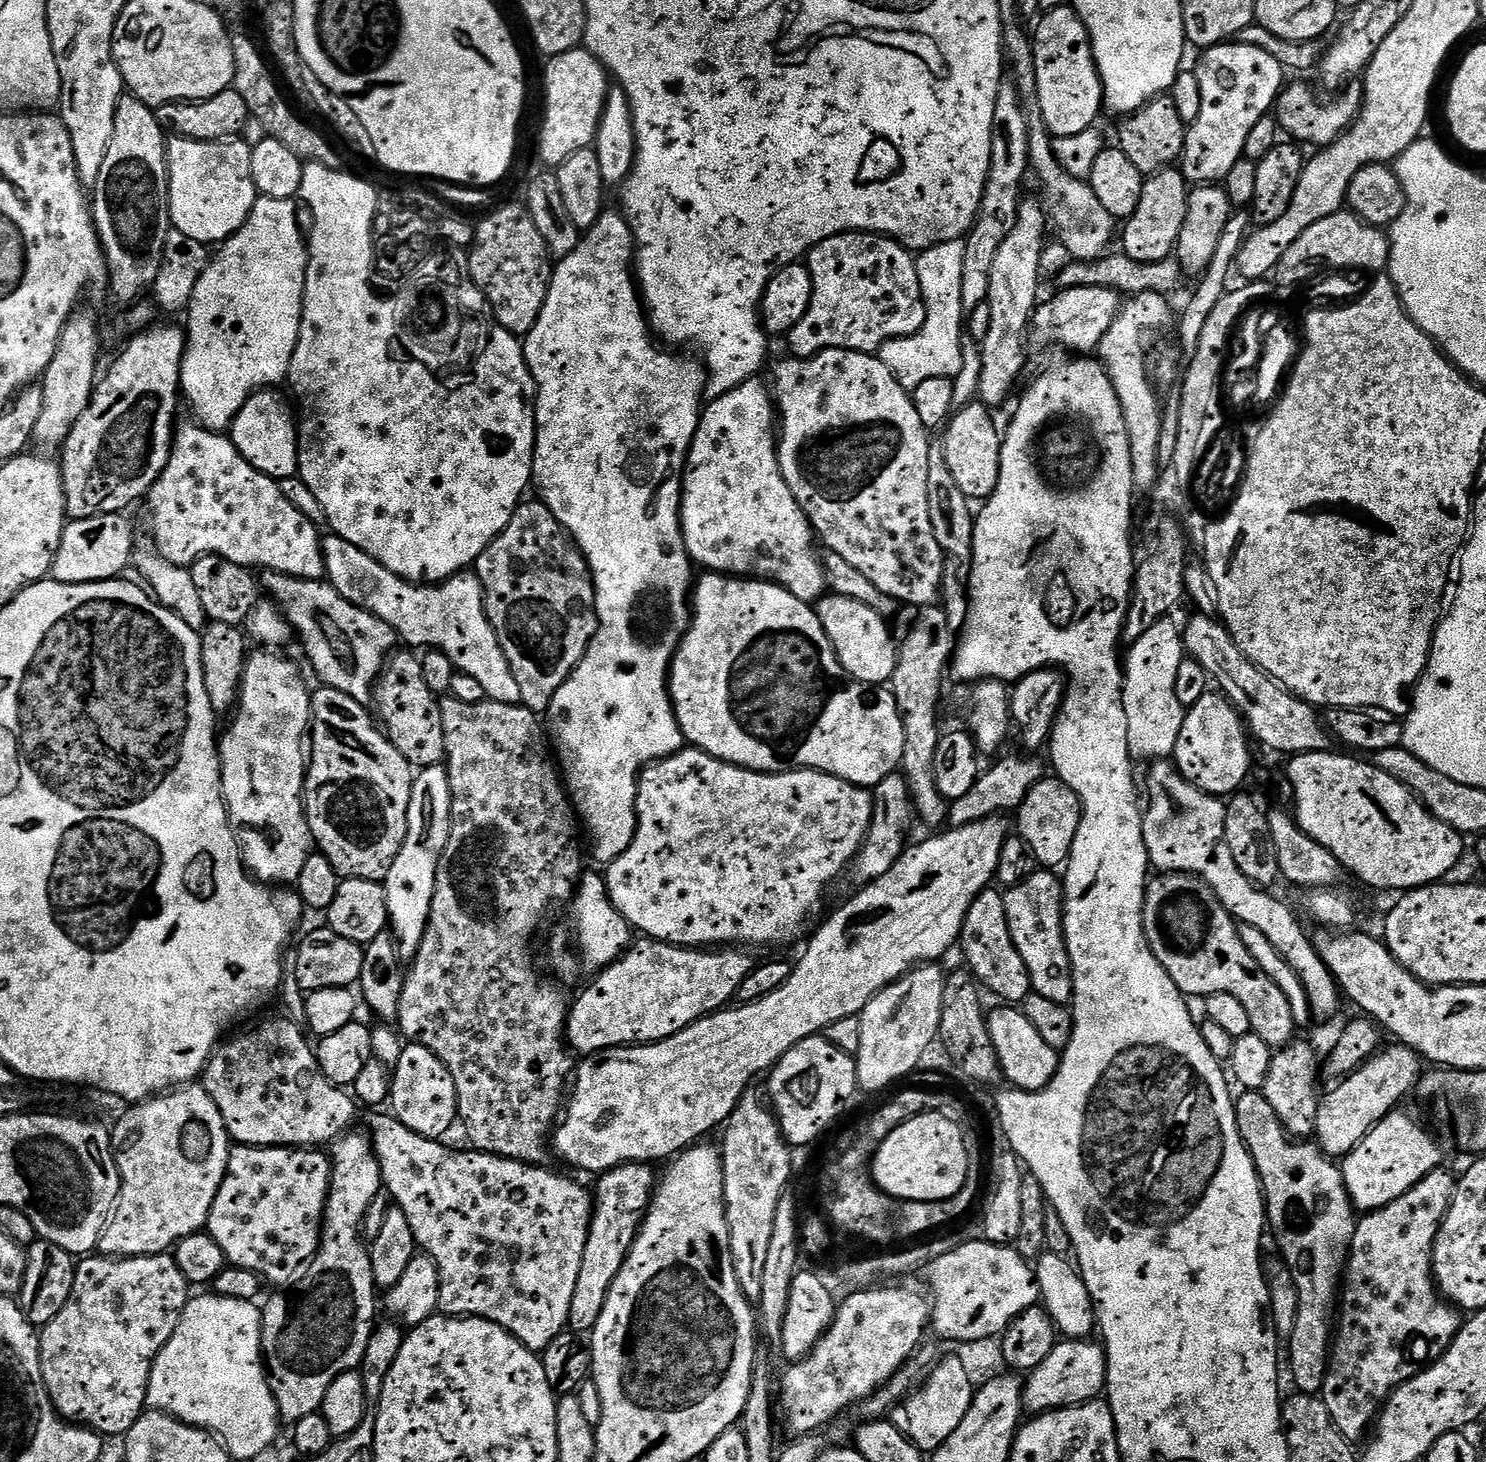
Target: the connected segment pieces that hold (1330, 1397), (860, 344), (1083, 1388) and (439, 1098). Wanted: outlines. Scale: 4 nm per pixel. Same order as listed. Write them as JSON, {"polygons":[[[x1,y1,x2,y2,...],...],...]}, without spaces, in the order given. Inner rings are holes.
{"polygons":[[[1437,1170,1426,1174,1426,1178,1422,1178,1422,1182,1418,1182,1410,1190,1406,1190,1406,1194,1402,1194,1402,1198,1394,1198,1394,1202,1390,1202,1385,1208,1377,1208,1375,1212,1367,1213,1356,1225,1356,1233,1352,1239,1352,1250,1348,1254,1346,1271,1342,1277,1342,1295,1338,1300,1338,1323,1334,1328,1334,1339,1328,1357,1328,1373,1324,1379,1322,1393,1324,1405,1334,1422,1334,1426,1349,1442,1357,1442,1356,1440,1360,1439,1363,1441,1366,1433,1375,1425,1376,1417,1379,1416,1384,1401,1417,1372,1429,1368,1434,1362,1438,1362,1442,1358,1442,1354,1446,1354,1446,1350,1452,1344,1452,1339,1460,1332,1461,1313,1442,1299,1436,1286,1436,1278,1432,1274,1432,1248,1436,1245,1436,1235,1440,1224,1446,1218,1448,1208,1452,1204,1452,1196,1456,1193,1457,1177,1444,1171]],[[843,232,834,238,826,238,826,242,818,242,818,246,814,246,808,252,806,263,810,274,812,275,812,301,810,302,810,310,806,310,806,314,802,318,802,322,798,322,798,326,794,326,794,330,788,333,786,343,793,357,798,360,810,360,812,357,825,352,828,348,845,348,846,350,854,350,855,352,866,352,869,354,879,353,881,346,888,340,897,340,903,336,912,336,918,330,922,330,924,319,926,318,926,306,922,298,922,286,918,282,918,270,916,269,916,256,904,245,892,239,890,236,878,236,875,232]],[[1088,1338,1083,1340,1061,1339,1050,1354,1050,1358,1046,1358,1046,1362,1042,1362,1042,1366,1038,1366,1033,1372,1027,1373,1024,1386,1024,1407,1029,1413,1043,1414,1054,1412,1058,1408,1075,1408,1077,1404,1089,1404,1105,1391,1108,1383,1108,1357,1105,1349,1099,1343,1096,1345,1091,1344,1092,1342]],[[405,1043,398,1062,391,1069,392,1095,390,1112,402,1126,414,1130,419,1136,444,1138,458,1120,456,1087,450,1070,426,1046]]]}

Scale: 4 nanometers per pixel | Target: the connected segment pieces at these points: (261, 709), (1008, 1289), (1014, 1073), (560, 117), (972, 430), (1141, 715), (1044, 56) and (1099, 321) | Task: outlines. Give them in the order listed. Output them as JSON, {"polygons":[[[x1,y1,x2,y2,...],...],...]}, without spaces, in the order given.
{"polygons":[[[256,650,247,657,232,725,225,732,223,729,218,740,224,805,228,808,228,821,232,823,236,843,240,845,240,858,249,873,268,886,295,885,306,858,314,852,308,815,304,813,306,737,312,723,312,692,300,681,299,670,280,655,284,654]],[[983,1238,963,1242,956,1250,933,1261,927,1269,930,1291,930,1328,944,1340,954,1340,957,1345,974,1342,976,1339,999,1337,1010,1326,1018,1314,1027,1308,1037,1307,1041,1299,1040,1288,1036,1284,1033,1265,1016,1253,1015,1247,990,1244]],[[996,1006,993,1012,987,1013,988,1029,990,1030,990,1042,998,1054,1000,1071,1005,1081,1009,1080,1013,1089,1021,1092,1043,1092,1046,1085,1054,1078,1054,1074,1060,1069,1061,1053,1055,1052,1050,1046,1046,1046,1038,1030,1030,1023,1030,1018,1016,1006]],[[583,46,566,50,566,54,551,57,545,64,548,65,544,68,544,125,540,128,540,156,548,163,545,165,559,166,566,162,566,158,570,158,570,154,595,145,604,104,608,101,610,76,599,58,590,54]],[[973,402,959,409,949,419,942,432,944,435,942,454,946,458,946,466,950,466,954,482,958,482,958,490,962,490,962,494,966,494,972,502,987,500,998,486,1002,432,1001,429,996,429,992,416,993,413,983,404]],[[1172,618,1159,620,1142,638,1131,641,1122,660,1124,693,1122,702,1128,723,1128,753,1133,761,1168,760,1175,757,1178,734,1182,734,1182,722,1186,709,1174,694,1174,681,1178,678,1178,666,1186,659,1181,625]],[[1071,6,1044,12,1036,22,1032,48,1036,63,1036,97,1040,103,1038,114,1053,137,1077,136,1097,123,1095,120,1104,108,1104,87,1096,69,1090,34]],[[1066,288,1057,293,1053,300,1045,299,1032,313,1031,339,1040,344,1061,344,1076,352,1072,354,1095,353,1120,312,1121,293,1109,288]]]}

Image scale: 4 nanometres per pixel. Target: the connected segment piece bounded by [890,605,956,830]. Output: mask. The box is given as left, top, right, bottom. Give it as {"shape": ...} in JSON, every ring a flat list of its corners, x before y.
{"shape":[[932,605,926,608,922,613,922,621,915,624,903,642,897,647,896,669,890,681,890,687,896,705,899,708,899,714,904,719,904,742,903,742,903,758,901,760,901,769,905,780,908,783,908,791,912,795,914,801,914,810,917,817,923,824,932,829,941,829,948,818,948,801,937,788,934,782,934,753,937,750,937,744,940,741,941,733,938,730,938,704,942,694,942,682,944,680,944,670,950,664,952,655,955,653,956,634,949,626,948,614,943,607]]}

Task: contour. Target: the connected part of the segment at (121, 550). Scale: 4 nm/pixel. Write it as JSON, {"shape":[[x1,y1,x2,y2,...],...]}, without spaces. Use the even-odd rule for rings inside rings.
{"shape":[[115,512,65,523,60,549,51,575,63,584,89,584,117,579,129,567,132,556,132,524,127,515]]}

